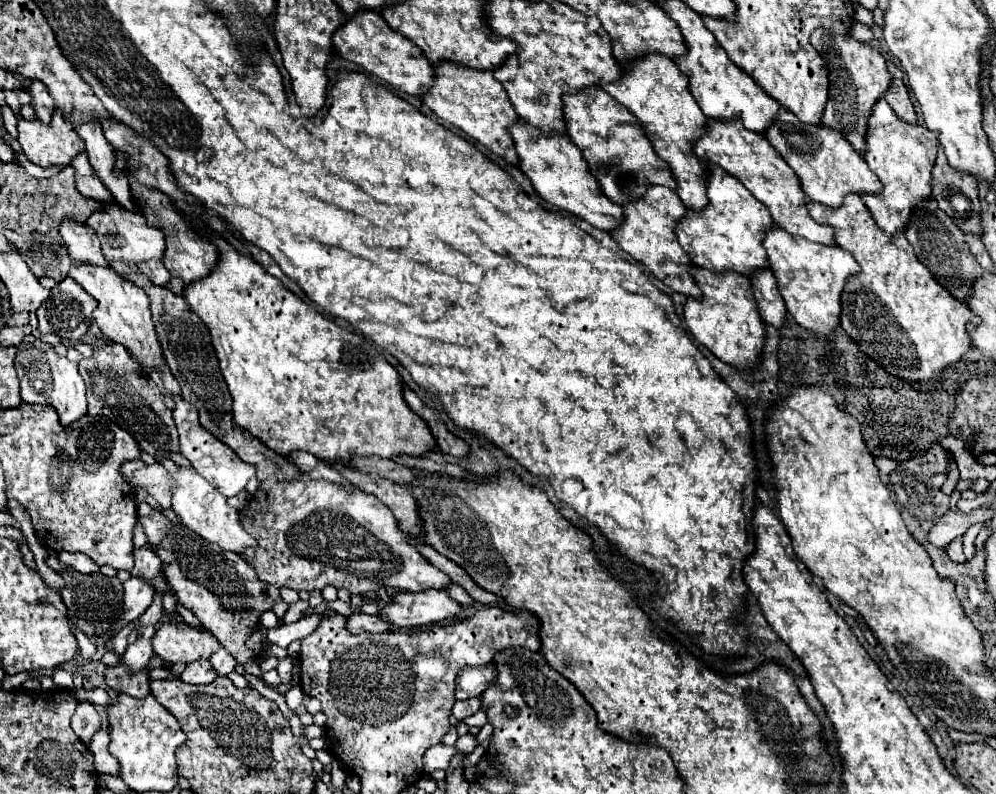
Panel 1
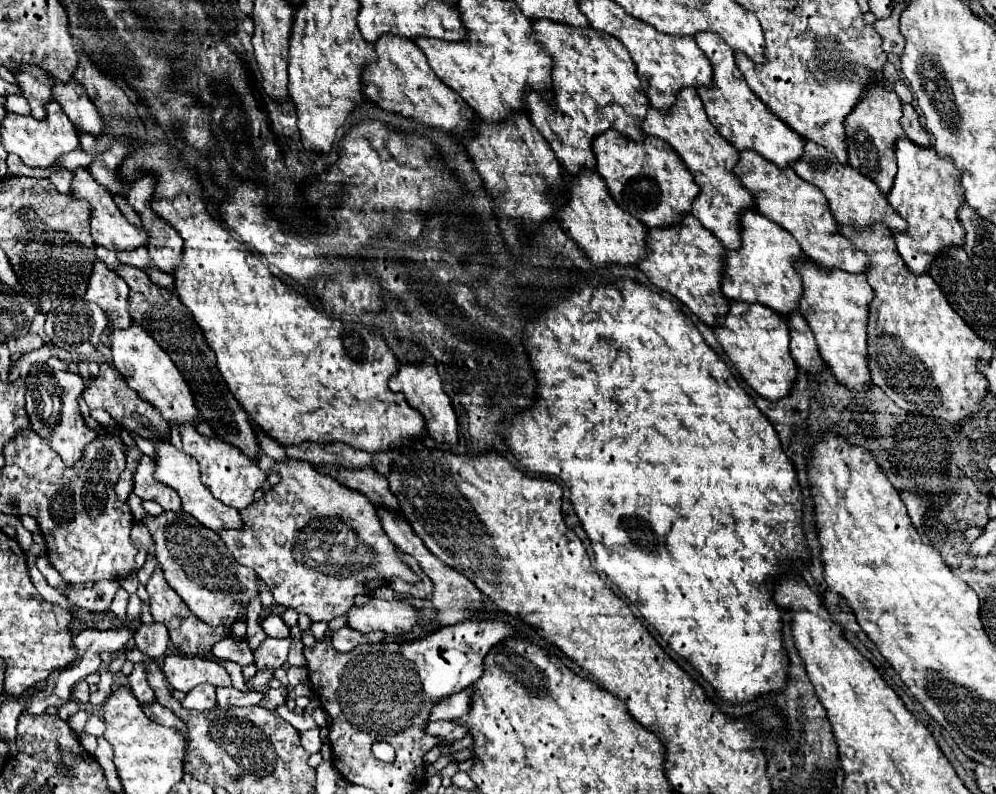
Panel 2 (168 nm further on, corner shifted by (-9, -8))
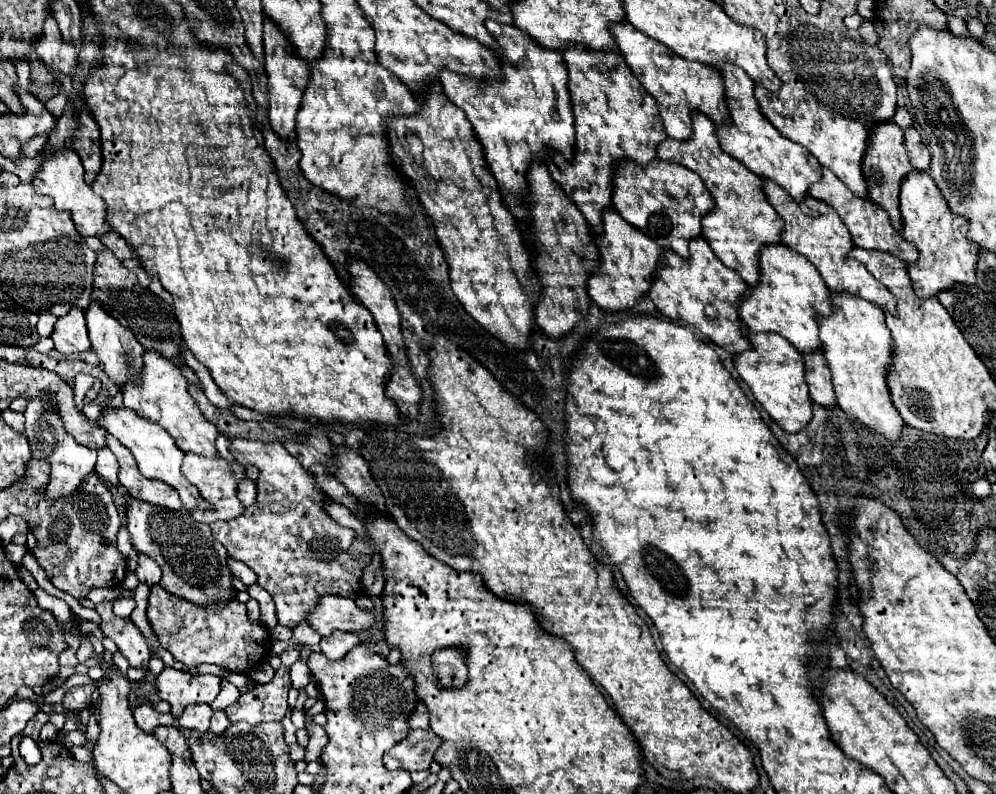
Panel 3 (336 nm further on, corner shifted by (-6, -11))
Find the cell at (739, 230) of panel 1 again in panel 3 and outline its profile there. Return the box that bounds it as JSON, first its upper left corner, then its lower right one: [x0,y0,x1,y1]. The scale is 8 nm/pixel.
[738,244,832,354]

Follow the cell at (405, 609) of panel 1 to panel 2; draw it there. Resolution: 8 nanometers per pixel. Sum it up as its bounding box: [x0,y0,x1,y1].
[347,599,421,635]

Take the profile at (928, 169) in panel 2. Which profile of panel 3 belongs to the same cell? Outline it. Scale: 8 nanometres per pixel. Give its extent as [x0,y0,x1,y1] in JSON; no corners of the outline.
[900,172,980,298]

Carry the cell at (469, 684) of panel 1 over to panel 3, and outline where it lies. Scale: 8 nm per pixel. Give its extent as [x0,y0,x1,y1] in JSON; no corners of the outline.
[408,702,428,728]

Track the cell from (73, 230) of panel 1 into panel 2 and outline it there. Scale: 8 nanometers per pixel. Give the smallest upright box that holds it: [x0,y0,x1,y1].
[85,263,131,327]

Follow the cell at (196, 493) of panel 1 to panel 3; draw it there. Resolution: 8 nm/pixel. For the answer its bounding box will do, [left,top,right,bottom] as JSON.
[98,406,210,512]

